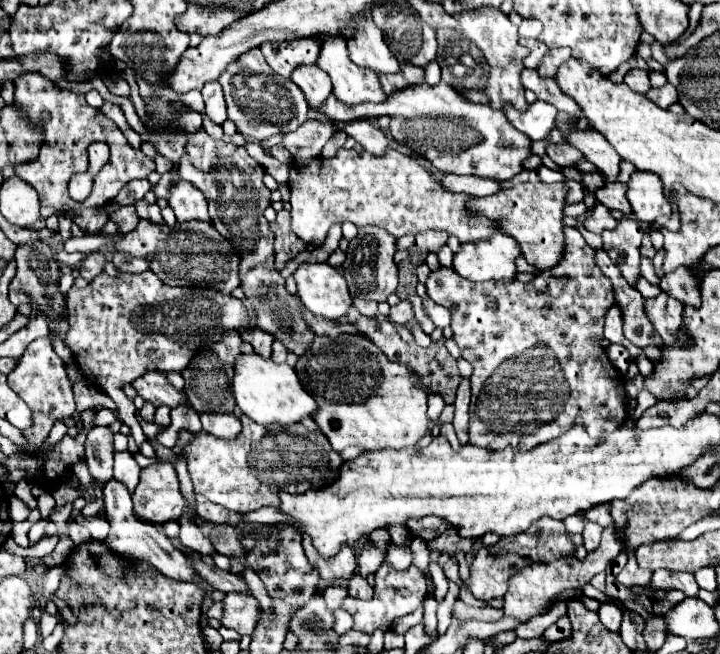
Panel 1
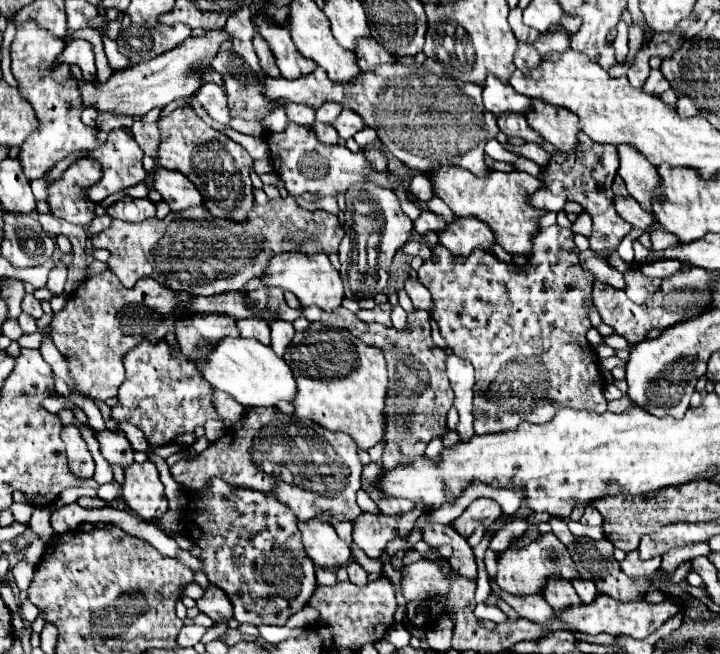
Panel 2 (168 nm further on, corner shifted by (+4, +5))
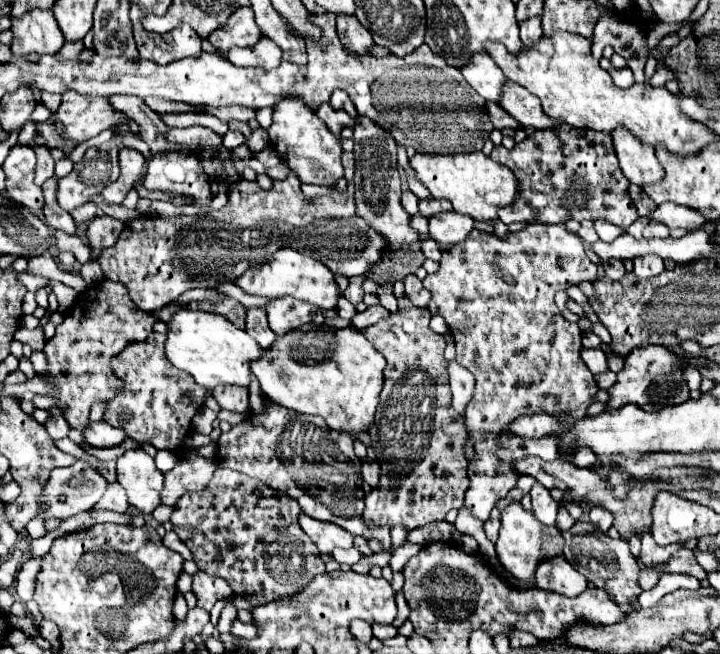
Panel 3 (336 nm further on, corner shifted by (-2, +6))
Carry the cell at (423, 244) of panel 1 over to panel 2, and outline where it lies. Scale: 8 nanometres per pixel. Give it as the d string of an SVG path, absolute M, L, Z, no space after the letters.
M421 213L419 219L415 221L415 231L419 235L425 235L429 231L441 231L443 227L445 227L445 221L435 213Z

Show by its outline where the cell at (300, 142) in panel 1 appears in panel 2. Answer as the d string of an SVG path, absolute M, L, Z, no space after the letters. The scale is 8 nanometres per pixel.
M323 103L323 105L315 111L315 117L317 117L319 121L331 125L331 123L337 119L339 113L341 113L341 107L339 107L339 105L335 105L335 103Z

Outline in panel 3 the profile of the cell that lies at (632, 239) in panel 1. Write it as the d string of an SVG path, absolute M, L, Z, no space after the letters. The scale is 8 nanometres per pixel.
M559 124L549 130L537 130L533 136L515 144L513 150L495 146L493 158L517 176L519 186L517 200L497 212L505 224L561 224L571 218L603 218L627 230L639 218L629 196L629 180L625 180L617 164L613 144L609 144L609 138L601 136L601 132L575 130L567 124Z

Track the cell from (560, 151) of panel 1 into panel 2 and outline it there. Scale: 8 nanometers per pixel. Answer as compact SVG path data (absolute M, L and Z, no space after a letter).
M505 113L505 115L499 115L497 117L497 123L499 123L499 129L507 135L507 137L521 137L525 139L527 143L535 143L539 147L543 147L545 139L529 127L527 119L523 115L515 115L515 113Z

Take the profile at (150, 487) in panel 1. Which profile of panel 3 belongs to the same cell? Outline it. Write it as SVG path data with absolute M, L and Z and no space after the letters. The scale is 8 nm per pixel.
M141 448L127 450L117 460L117 478L127 492L129 504L143 514L151 514L161 504L163 474L157 470L153 458Z

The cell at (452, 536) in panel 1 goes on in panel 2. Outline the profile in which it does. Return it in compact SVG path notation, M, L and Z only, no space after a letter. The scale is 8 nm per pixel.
M475 499L461 517L457 517L455 521L451 521L451 525L457 529L459 535L463 535L465 539L479 527L483 525L483 521L487 519L487 525L491 521L495 521L501 515L501 507L493 501L493 499Z

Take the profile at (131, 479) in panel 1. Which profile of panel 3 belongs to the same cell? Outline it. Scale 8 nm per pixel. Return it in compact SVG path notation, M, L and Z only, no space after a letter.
M101 420L101 422L89 422L89 426L83 430L83 438L89 446L113 448L113 446L119 446L127 436L125 436L125 432L121 432Z

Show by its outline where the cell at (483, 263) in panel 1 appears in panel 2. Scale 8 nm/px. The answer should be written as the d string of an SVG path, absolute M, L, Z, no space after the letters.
M475 217L455 219L455 223L447 225L443 233L439 233L439 243L451 251L453 257L463 259L469 257L473 249L483 249L493 253L495 233L483 221L475 221Z

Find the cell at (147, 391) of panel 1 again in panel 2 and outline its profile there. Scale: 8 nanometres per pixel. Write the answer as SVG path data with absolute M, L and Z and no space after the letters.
M165 341L131 349L125 369L127 377L119 389L121 405L113 409L113 417L117 421L127 419L139 427L151 443L167 443L177 435L193 433L195 427L203 425L207 419L219 419L211 405L211 385L203 381L195 365L183 353L173 353Z

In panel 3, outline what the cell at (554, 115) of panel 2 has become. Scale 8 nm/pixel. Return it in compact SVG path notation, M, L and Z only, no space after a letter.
M505 80L497 104L505 108L505 112L509 112L509 116L513 116L521 126L531 126L535 130L541 130L541 128L553 128L553 124L557 124L555 120L549 120L549 116L545 116L541 102L535 100L531 92L525 92L525 88L521 88L511 80Z

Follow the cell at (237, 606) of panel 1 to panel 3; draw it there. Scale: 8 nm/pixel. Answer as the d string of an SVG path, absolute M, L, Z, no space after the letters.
M203 570L193 574L193 594L197 596L197 606L203 610L211 610L217 600L227 600L233 590L219 576L209 576Z

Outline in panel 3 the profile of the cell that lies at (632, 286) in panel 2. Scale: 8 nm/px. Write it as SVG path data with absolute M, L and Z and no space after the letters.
M645 254L645 256L635 256L633 258L633 272L639 278L653 278L657 274L661 274L663 268L663 260L657 254Z

